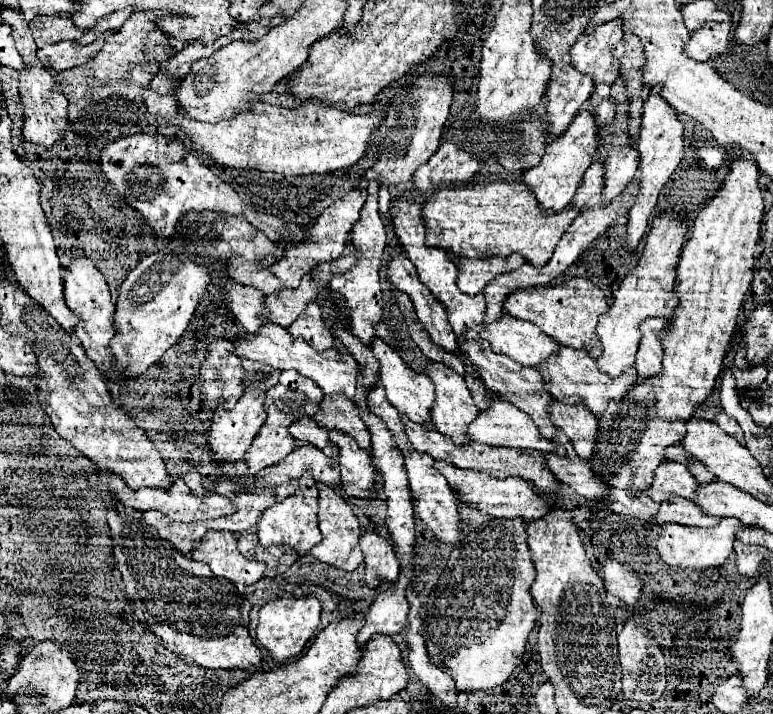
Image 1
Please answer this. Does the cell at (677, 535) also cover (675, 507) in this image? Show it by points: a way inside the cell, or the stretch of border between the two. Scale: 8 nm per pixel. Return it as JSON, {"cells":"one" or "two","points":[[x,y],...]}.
{"cells":"two","points":[[661,527],[665,526],[666,524],[673,523],[681,524],[684,526],[712,527],[718,524],[719,519]]}

